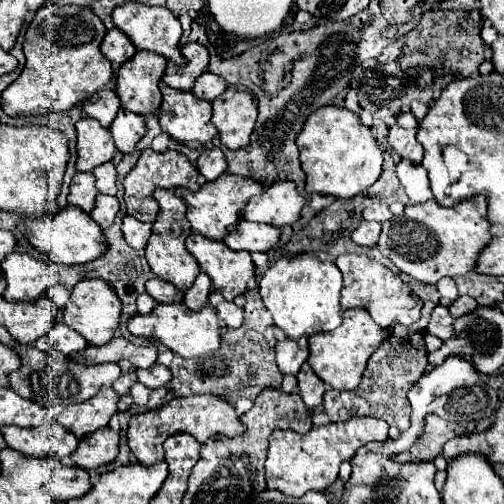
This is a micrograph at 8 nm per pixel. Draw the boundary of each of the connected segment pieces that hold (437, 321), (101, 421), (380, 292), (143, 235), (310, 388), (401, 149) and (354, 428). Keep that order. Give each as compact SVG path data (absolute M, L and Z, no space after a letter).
M435 306L433 314L429 318L429 324L427 324L427 332L441 338L441 340L447 340L447 336L451 334L451 326L453 326L453 318L449 314L449 308Z
M103 386L97 396L73 406L55 406L55 420L73 432L77 438L85 438L97 428L105 428L111 416L117 412L119 394L111 386Z
M343 254L335 260L343 274L343 288L341 288L341 308L365 308L371 318L381 326L389 328L393 322L401 322L403 326L411 326L421 318L423 300L411 292L411 288L389 268L381 266L379 262L361 256L361 254Z
M125 216L121 230L123 230L123 236L125 236L127 244L133 246L137 252L143 252L143 248L147 244L147 238L151 236L151 224L141 222L133 216Z
M305 364L301 368L301 372L297 374L299 380L299 394L305 402L307 408L315 408L321 404L323 400L323 392L325 392L325 382L321 378L317 378L317 374L311 370L309 364Z
M411 112L401 114L395 122L395 126L391 126L389 130L389 146L405 160L413 162L413 164L421 164L423 160L423 148L421 144L415 140L419 122L415 120L415 116Z
M353 416L345 422L313 426L307 434L293 430L275 430L269 436L269 452L265 460L265 478L269 490L281 490L289 496L303 496L309 490L325 490L337 480L341 460L351 460L367 442L387 440L389 424L381 418Z

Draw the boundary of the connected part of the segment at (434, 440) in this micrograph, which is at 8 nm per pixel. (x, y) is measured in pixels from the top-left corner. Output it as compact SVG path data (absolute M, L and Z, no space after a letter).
M429 414L425 418L425 430L423 434L417 438L417 442L403 454L395 454L393 460L397 462L415 462L415 460L433 460L435 456L441 454L443 450L443 444L459 434L463 434L465 428L455 424L455 422L449 422L449 420L443 420L435 414Z

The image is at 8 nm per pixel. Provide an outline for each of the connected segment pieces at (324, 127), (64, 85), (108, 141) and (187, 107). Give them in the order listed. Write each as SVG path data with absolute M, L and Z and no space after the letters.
M327 106L313 112L297 136L297 148L301 152L301 168L307 174L307 194L349 200L357 194L363 194L381 176L381 148L377 146L371 128L361 124L359 116L347 108Z
M43 4L25 32L25 68L3 92L1 108L9 116L65 112L73 108L73 104L103 90L113 74L111 62L99 50L105 32L103 22L91 8Z
M81 118L77 124L77 170L91 172L95 166L109 162L117 148L109 130L93 118Z
M165 82L159 84L163 102L159 108L161 130L183 144L207 144L217 136L211 122L211 104L193 96L193 92L173 90Z

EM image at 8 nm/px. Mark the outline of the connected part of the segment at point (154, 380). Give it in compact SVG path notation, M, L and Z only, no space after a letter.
M153 364L151 368L145 370L137 370L137 380L141 384L145 384L147 388L161 388L171 380L171 372L167 366L161 364Z

